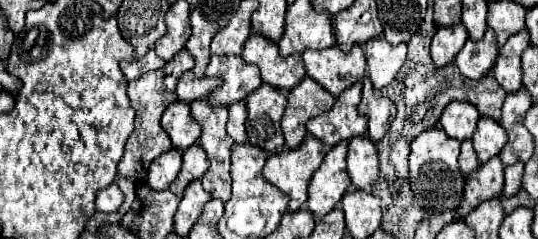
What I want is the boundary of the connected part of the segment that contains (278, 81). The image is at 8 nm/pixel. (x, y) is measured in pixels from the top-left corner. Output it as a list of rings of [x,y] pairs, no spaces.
[[[256,33],[248,37],[242,49],[242,59],[258,65],[262,81],[284,93],[296,87],[306,75],[300,53],[294,53],[290,57],[280,57],[278,45]]]

